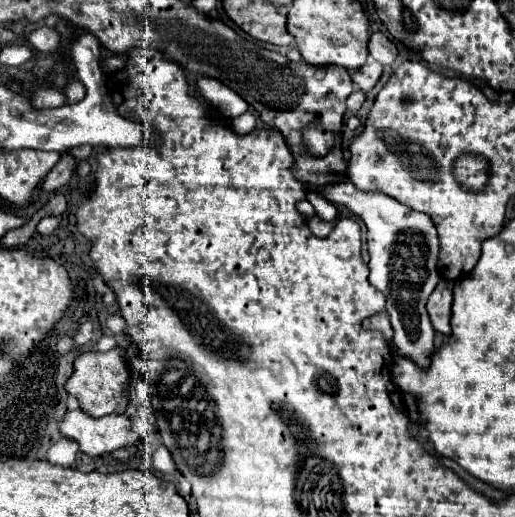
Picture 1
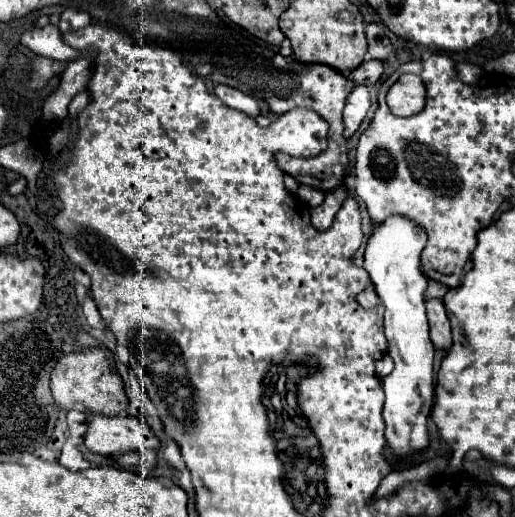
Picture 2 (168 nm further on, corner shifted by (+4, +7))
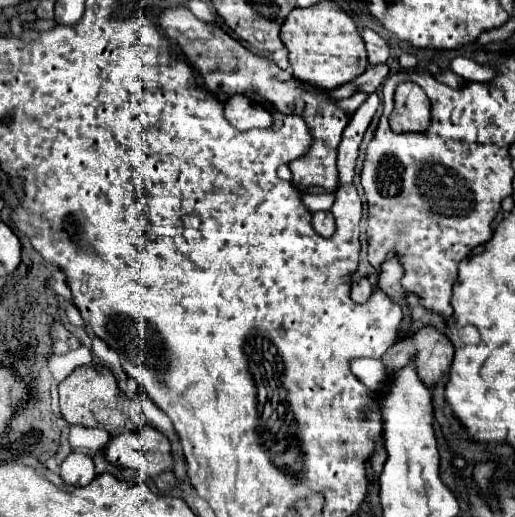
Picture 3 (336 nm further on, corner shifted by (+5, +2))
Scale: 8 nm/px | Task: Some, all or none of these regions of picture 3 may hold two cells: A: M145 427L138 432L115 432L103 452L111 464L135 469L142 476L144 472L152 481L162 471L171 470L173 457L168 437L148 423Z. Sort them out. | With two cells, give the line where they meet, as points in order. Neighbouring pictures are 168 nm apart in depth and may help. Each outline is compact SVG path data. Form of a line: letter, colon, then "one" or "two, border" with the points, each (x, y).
A: one

